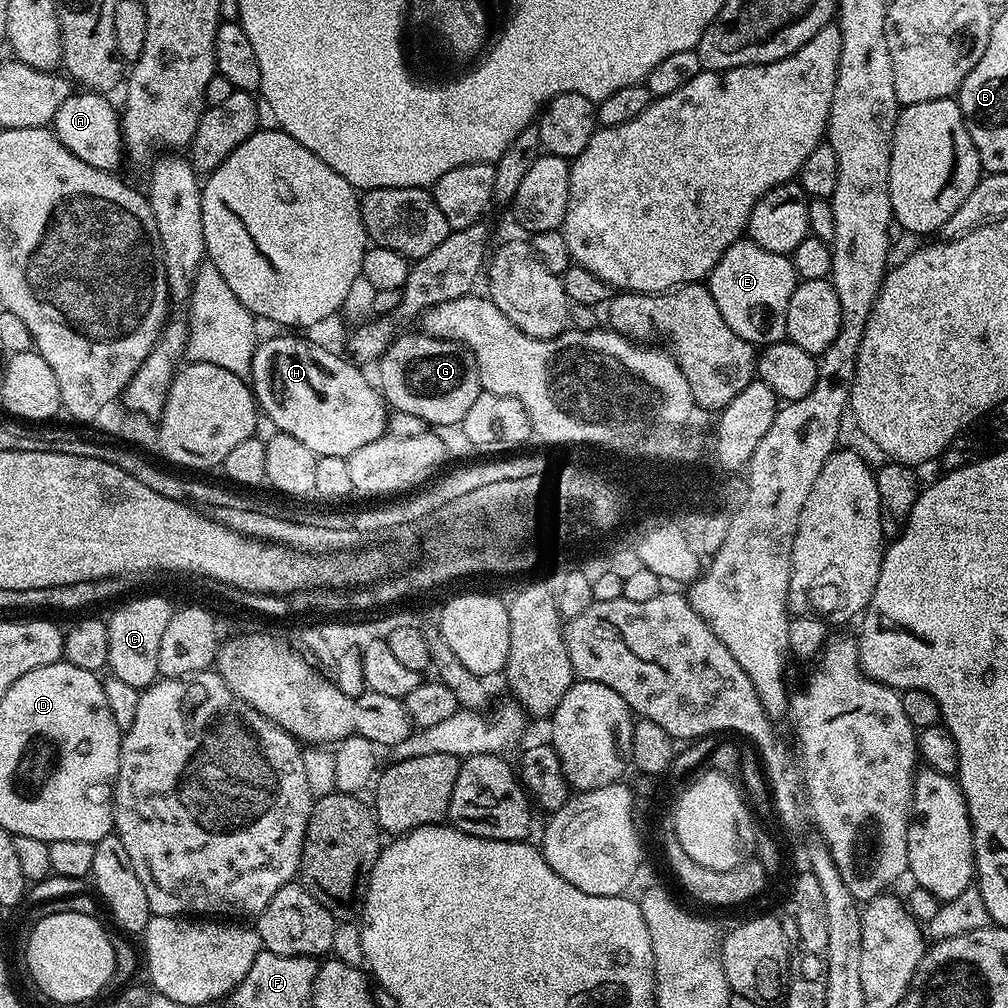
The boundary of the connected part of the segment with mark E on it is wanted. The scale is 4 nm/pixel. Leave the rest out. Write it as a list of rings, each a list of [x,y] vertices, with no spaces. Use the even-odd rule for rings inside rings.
[[[741,238],[734,241],[718,258],[718,266],[708,275],[706,286],[718,302],[718,311],[726,318],[726,326],[753,346],[781,343],[787,337],[786,310],[794,294],[798,277],[791,259],[770,250],[762,250],[753,240]]]

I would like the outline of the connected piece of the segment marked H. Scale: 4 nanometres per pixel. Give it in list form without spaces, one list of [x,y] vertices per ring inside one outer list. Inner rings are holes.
[[[284,334],[273,340],[261,339],[253,356],[250,387],[256,393],[259,411],[268,416],[278,432],[298,438],[306,450],[317,456],[347,457],[354,450],[367,446],[379,436],[385,435],[388,427],[389,407],[377,385],[363,376],[361,369],[351,359],[339,356],[312,340],[303,340],[300,334]]]

